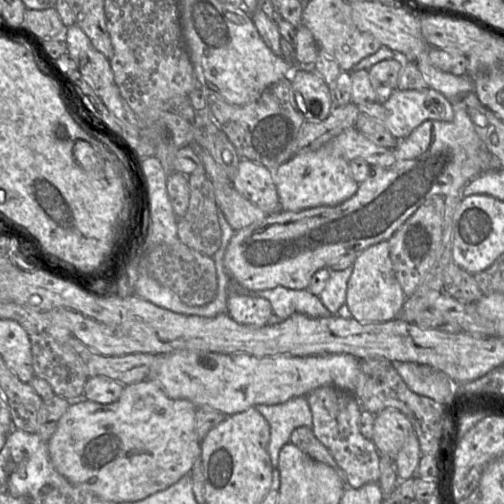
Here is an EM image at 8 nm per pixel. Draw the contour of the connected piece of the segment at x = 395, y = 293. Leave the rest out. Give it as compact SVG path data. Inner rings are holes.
M388 241L374 244L357 254L352 267L345 301L351 317L362 323L386 322L398 318L407 297L393 270Z

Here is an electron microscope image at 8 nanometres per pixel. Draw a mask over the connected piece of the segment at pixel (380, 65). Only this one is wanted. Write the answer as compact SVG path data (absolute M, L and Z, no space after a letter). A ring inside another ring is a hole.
M400 55L383 60L373 65L369 70L372 87L377 95L377 102L384 103L397 88L397 81L404 60Z

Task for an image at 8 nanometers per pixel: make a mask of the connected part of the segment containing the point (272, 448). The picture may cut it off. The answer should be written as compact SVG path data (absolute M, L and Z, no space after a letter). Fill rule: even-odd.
M295 397L275 405L256 405L255 408L269 423L268 452L273 469L276 469L280 450L289 443L293 430L301 426L312 427L313 419L307 397Z

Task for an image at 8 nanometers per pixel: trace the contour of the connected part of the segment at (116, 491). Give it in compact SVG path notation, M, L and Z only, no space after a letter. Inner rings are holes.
M153 380L125 385L118 400L108 404L73 401L48 441L49 457L56 470L73 485L111 502L142 500L190 474L200 458L200 439L195 428L197 406L186 399L172 399Z

